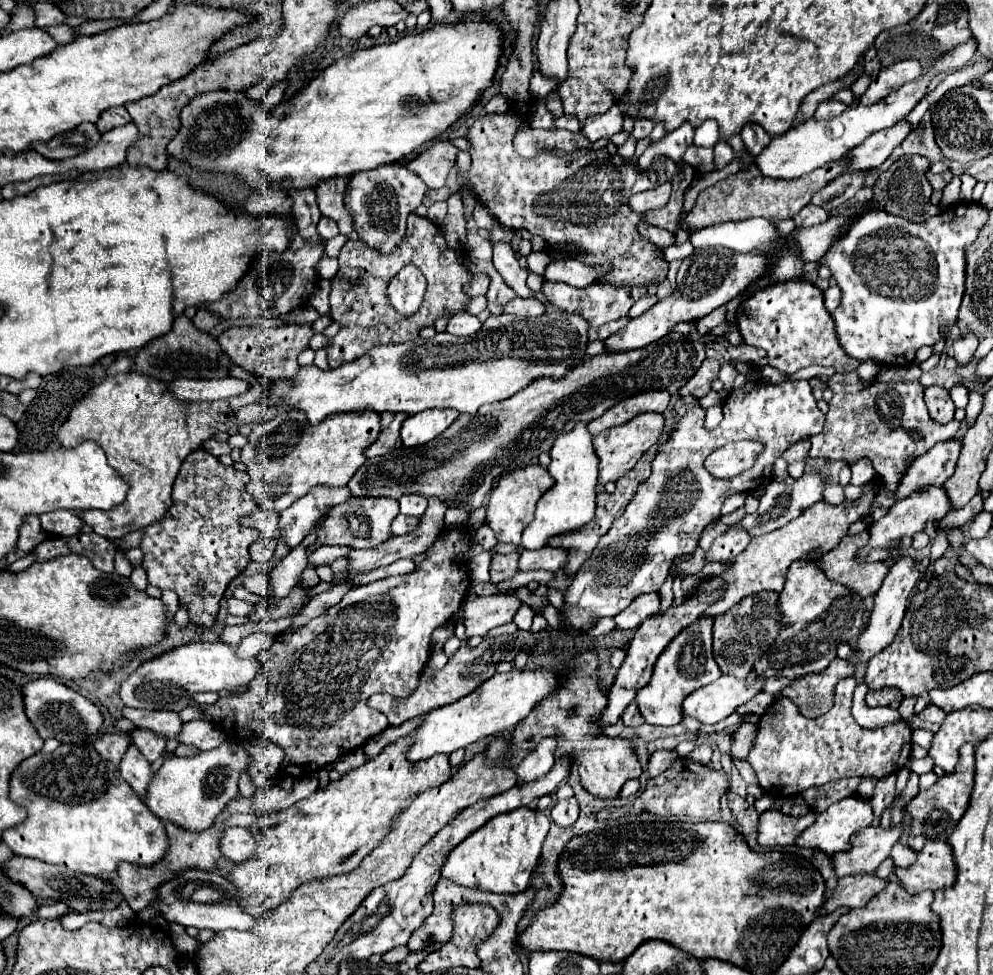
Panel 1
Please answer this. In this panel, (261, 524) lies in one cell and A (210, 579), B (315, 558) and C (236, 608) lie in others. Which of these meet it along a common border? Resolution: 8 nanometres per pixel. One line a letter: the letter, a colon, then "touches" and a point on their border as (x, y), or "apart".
A: touches (248, 526)
B: apart
C: apart

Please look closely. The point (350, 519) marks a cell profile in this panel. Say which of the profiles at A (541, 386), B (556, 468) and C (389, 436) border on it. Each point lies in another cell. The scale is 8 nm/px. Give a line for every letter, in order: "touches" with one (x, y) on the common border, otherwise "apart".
A: touches (375, 497)
B: apart
C: apart

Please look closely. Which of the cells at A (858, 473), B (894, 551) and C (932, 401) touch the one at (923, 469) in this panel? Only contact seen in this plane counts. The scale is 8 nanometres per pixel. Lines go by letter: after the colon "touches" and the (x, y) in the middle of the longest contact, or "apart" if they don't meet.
A: apart
B: touches (919, 490)
C: apart

